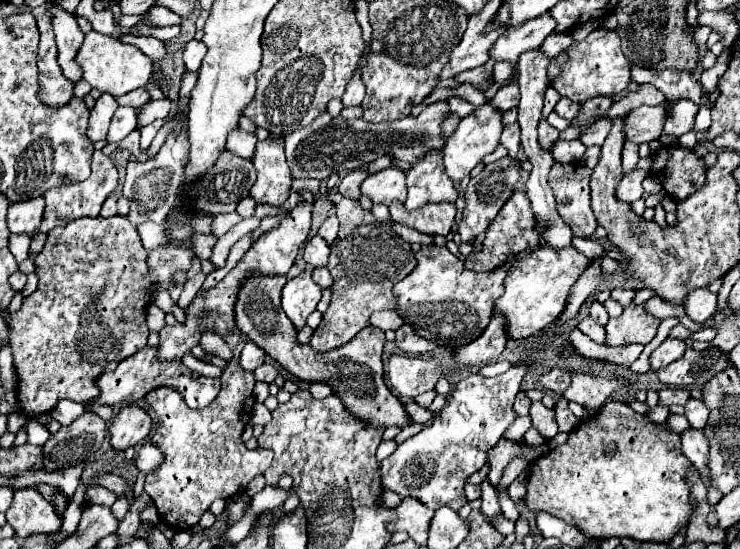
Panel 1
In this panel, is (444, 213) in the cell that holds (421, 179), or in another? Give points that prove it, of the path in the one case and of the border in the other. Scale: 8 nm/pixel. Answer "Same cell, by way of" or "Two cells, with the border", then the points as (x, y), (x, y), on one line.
Two cells, with the border (404, 203), (404, 206), (409, 211), (416, 211), (417, 209), (420, 209), (421, 207), (423, 207), (424, 204), (427, 203), (454, 203)

